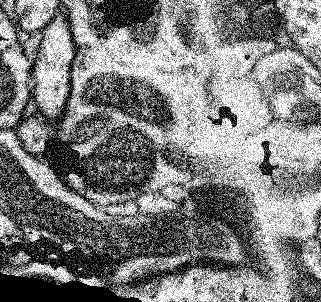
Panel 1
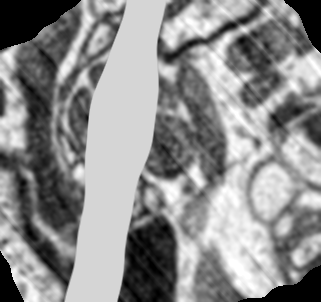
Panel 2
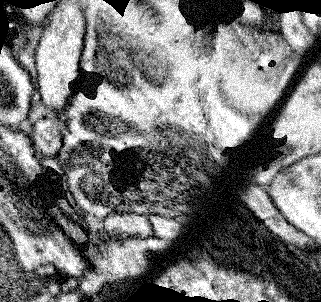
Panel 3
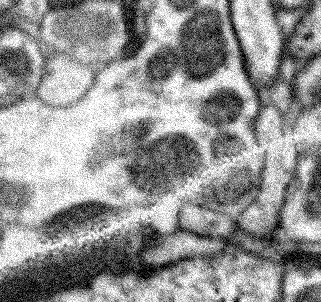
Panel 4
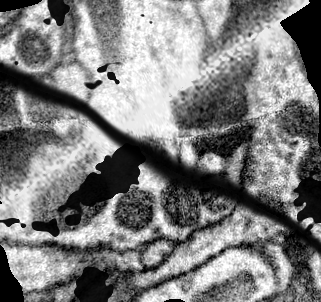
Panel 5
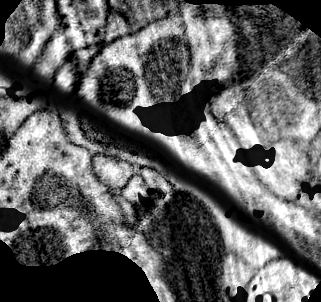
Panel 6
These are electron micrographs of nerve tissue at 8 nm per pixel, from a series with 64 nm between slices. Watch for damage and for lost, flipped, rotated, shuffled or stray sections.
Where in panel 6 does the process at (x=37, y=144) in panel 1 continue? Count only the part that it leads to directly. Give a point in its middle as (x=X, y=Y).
(x=65, y=80)

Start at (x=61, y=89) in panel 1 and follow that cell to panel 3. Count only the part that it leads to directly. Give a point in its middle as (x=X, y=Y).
(x=57, y=54)

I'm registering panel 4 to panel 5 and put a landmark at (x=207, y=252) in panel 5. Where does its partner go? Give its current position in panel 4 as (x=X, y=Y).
(x=288, y=170)

